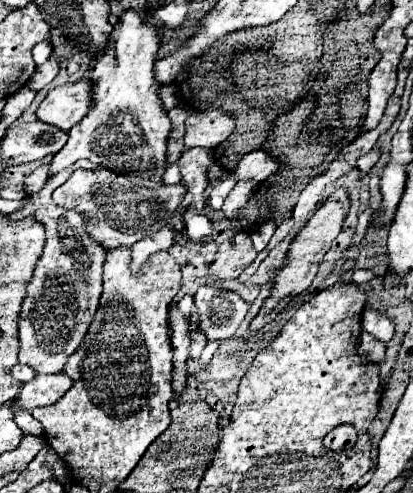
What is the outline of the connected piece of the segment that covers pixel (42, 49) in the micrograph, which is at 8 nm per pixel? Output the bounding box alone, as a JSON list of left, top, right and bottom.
[33,40,53,66]

